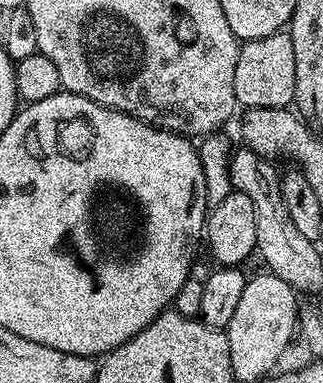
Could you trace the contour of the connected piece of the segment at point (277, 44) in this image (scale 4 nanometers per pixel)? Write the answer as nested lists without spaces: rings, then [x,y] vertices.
[[[290,31],[274,32],[265,38],[242,41],[237,54],[237,71],[233,74],[236,105],[244,109],[288,107],[295,99],[294,69]]]

